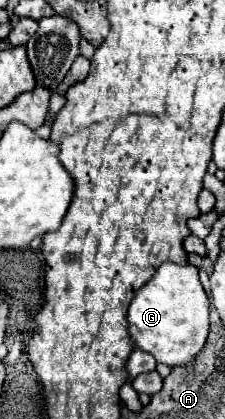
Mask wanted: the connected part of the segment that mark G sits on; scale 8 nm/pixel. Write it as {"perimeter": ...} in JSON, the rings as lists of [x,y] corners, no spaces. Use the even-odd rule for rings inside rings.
{"perimeter":[[[163,262],[145,288],[137,290],[129,306],[129,338],[139,350],[149,352],[157,362],[167,366],[187,364],[205,346],[209,332],[209,306],[209,298],[199,282],[195,266]]]}

